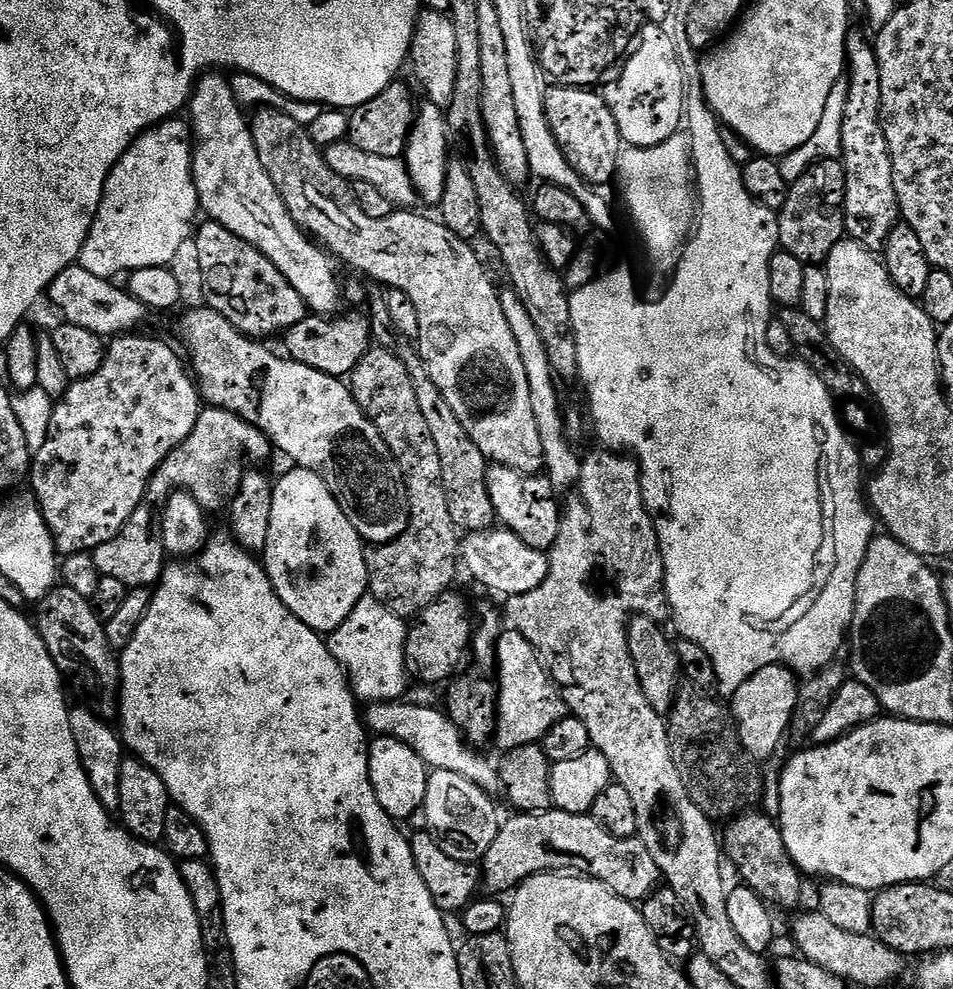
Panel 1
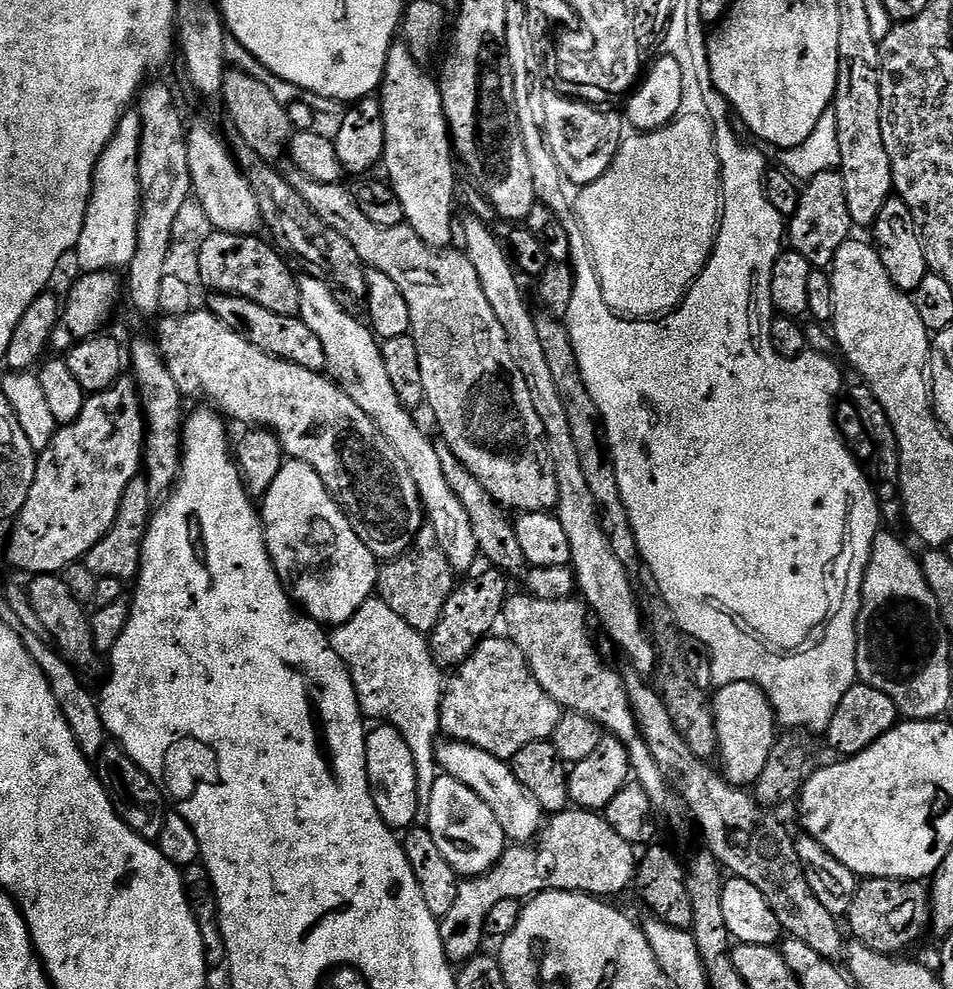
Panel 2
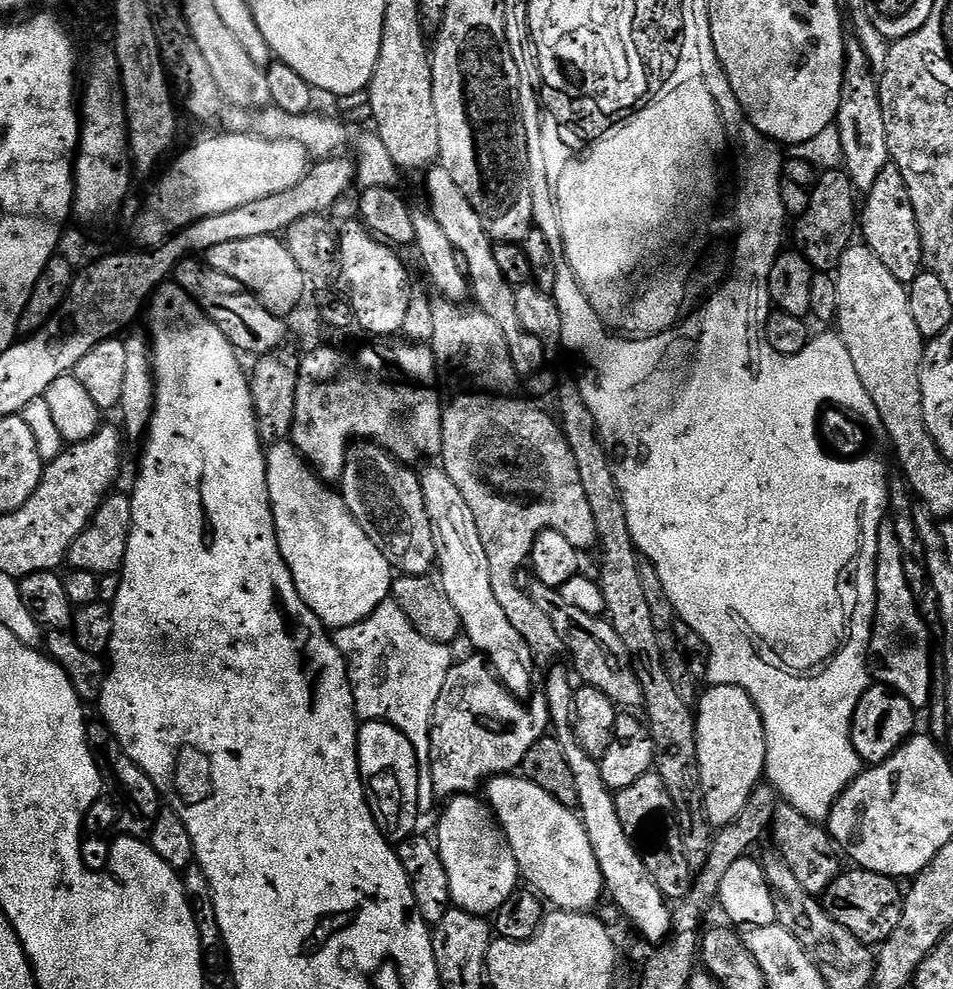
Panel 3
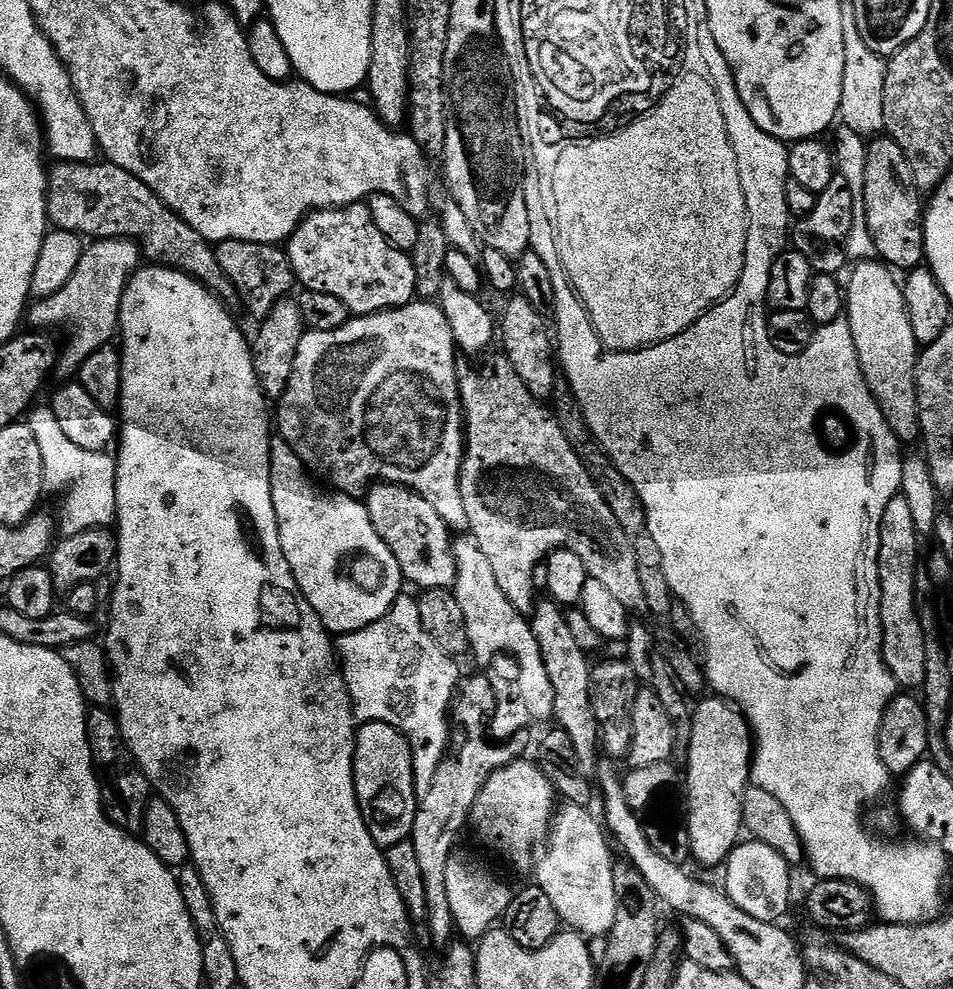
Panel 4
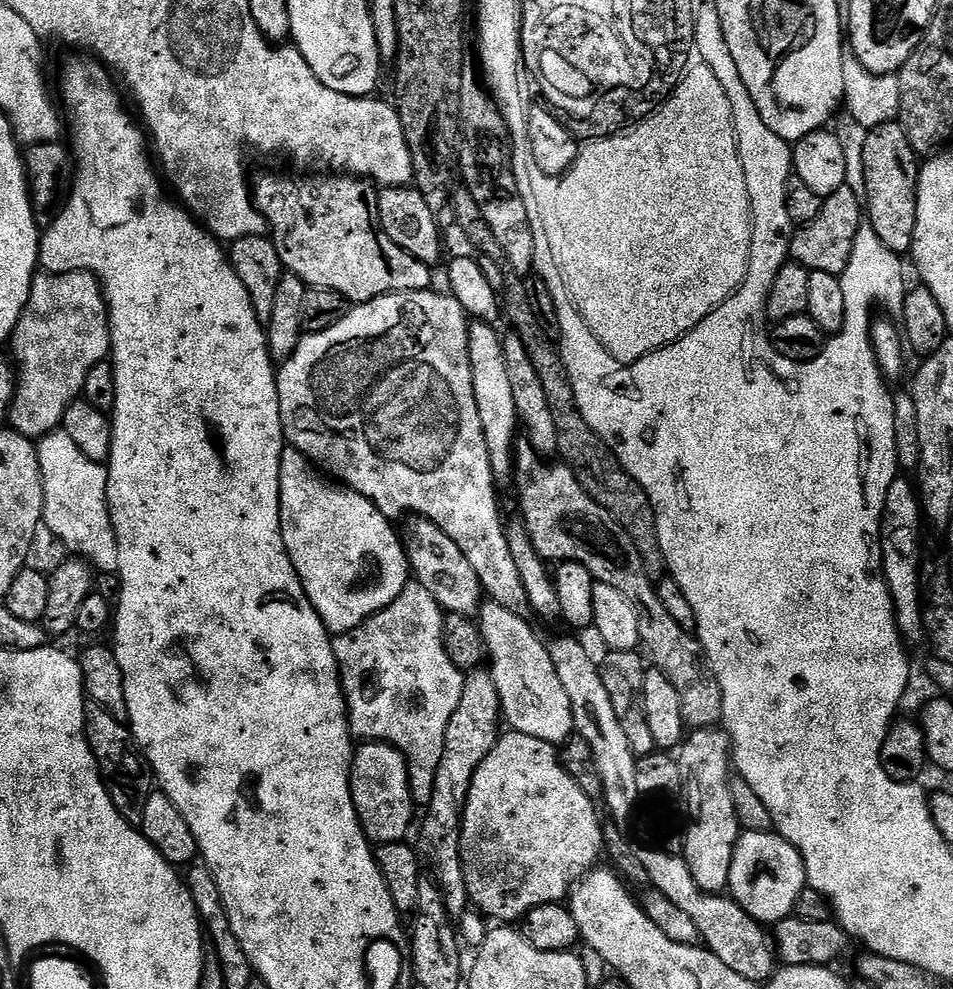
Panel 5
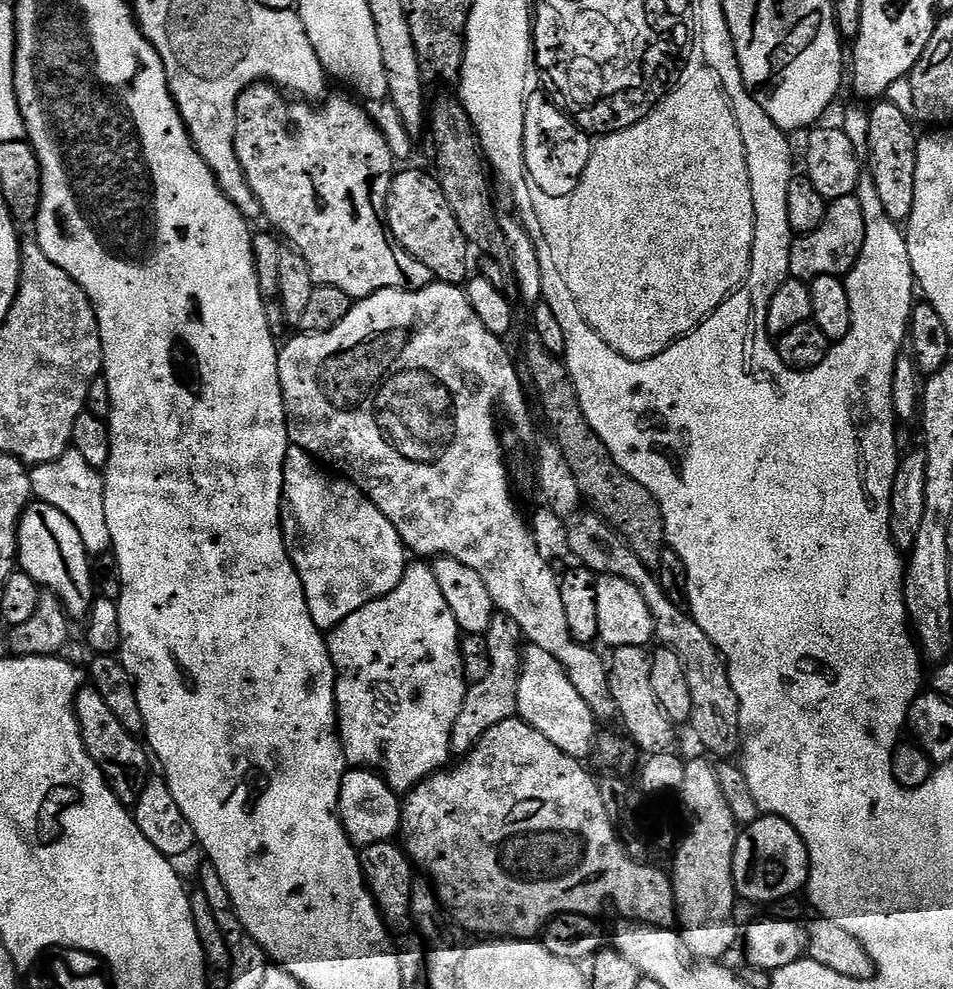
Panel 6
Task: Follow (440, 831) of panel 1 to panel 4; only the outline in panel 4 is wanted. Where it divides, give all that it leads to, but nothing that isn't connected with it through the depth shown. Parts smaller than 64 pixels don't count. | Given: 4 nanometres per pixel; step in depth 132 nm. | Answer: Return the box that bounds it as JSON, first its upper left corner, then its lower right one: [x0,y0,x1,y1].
[446,850,514,942]

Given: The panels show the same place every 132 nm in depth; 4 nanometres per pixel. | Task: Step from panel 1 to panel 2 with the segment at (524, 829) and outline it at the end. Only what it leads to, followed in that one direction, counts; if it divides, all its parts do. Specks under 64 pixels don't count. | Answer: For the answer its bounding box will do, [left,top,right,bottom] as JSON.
[438,810,637,966]

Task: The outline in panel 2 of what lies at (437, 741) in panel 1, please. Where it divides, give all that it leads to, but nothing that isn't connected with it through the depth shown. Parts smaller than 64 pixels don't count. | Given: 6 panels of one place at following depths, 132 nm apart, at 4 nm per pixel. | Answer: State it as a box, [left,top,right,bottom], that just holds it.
[436,742,542,842]

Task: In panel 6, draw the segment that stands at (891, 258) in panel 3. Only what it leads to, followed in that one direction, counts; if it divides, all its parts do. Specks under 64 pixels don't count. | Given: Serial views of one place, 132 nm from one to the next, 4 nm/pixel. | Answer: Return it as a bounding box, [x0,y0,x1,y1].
[866,98,918,222]

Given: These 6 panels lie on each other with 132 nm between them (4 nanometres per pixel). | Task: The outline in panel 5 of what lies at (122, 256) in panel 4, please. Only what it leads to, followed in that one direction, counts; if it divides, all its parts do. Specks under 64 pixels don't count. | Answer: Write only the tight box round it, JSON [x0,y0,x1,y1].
[10,273,112,442]

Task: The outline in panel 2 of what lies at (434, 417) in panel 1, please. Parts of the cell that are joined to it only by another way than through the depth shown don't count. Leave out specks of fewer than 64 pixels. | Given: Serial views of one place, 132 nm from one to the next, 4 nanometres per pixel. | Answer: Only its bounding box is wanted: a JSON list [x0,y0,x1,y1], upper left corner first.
[435,440,526,572]

